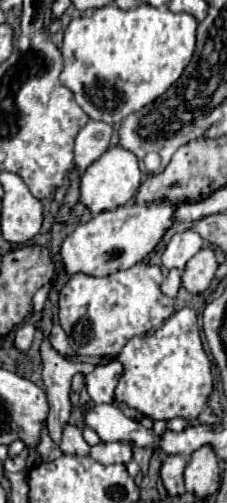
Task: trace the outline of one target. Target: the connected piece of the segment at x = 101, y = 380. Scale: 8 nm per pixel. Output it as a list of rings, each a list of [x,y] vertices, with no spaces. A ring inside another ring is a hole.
[[[115,358],[109,364],[99,364],[91,374],[87,374],[87,392],[93,402],[113,402],[113,390],[123,374],[123,364]]]

